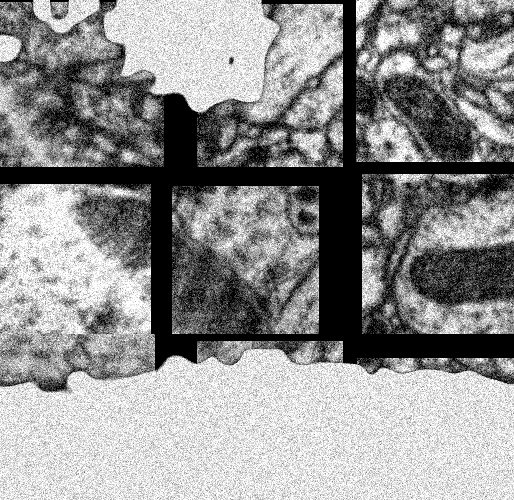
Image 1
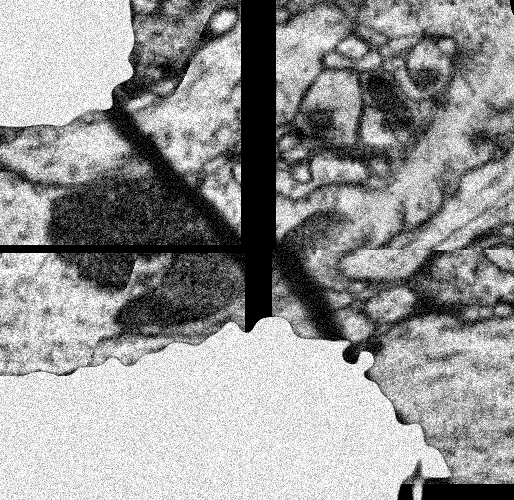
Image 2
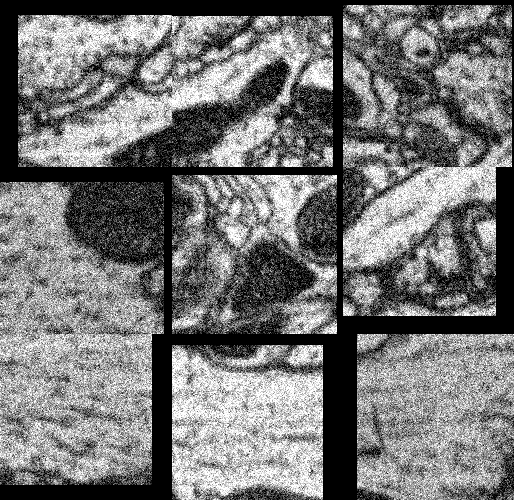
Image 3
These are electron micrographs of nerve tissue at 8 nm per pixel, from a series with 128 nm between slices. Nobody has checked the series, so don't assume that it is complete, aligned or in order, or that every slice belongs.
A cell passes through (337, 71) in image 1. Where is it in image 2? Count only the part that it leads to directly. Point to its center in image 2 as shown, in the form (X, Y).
(331, 111)

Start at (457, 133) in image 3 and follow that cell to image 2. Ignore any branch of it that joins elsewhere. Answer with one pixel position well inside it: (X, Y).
(375, 131)

